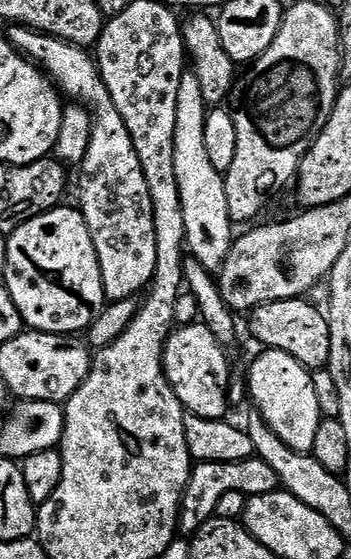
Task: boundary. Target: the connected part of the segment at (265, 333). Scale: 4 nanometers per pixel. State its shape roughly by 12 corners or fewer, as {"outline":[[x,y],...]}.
{"outline":[[309,299],[248,314],[262,346],[310,371],[331,359],[331,327]]}

